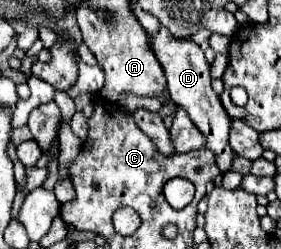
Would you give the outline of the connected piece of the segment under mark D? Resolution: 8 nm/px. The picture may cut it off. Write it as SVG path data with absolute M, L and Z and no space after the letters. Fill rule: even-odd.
M159 25L157 33L149 37L149 47L155 53L157 61L163 67L163 73L167 77L167 89L171 101L181 105L191 121L197 125L197 129L207 137L207 149L211 149L217 155L217 165L225 173L231 169L233 161L233 151L229 147L229 127L231 119L227 111L223 109L219 95L211 89L211 77L209 77L209 63L201 51L199 45L195 45L191 39L177 39L169 35L169 29Z

